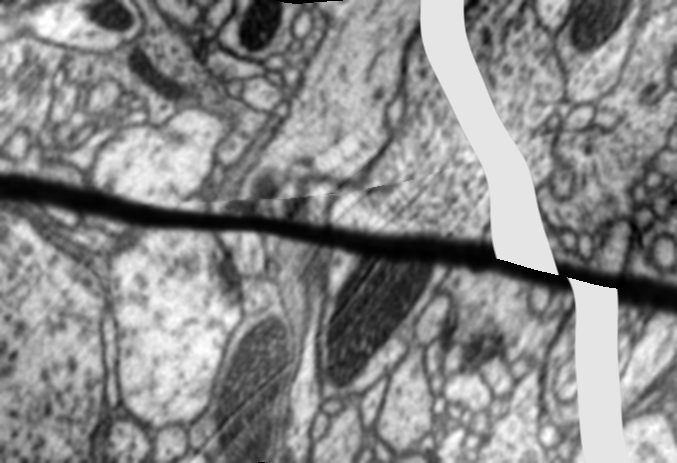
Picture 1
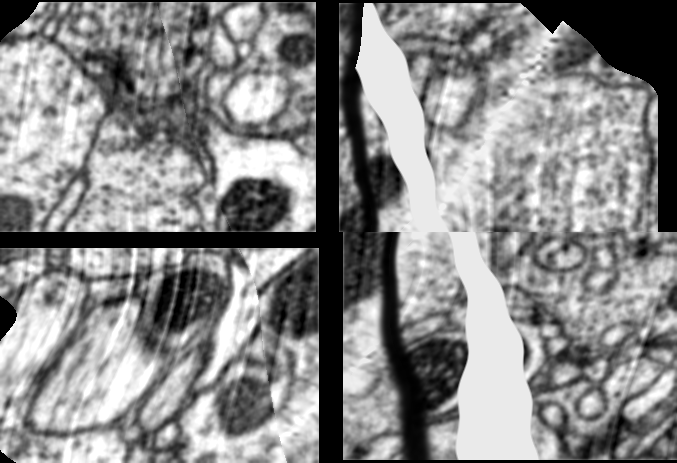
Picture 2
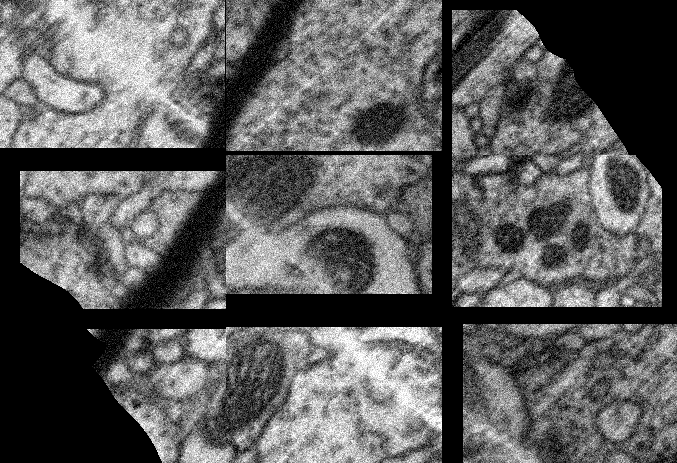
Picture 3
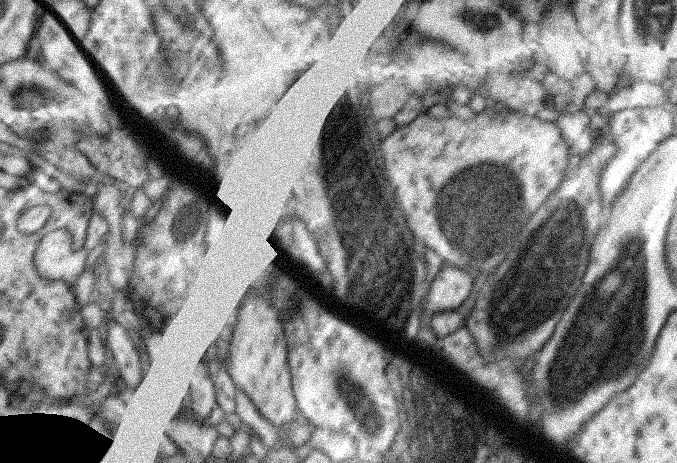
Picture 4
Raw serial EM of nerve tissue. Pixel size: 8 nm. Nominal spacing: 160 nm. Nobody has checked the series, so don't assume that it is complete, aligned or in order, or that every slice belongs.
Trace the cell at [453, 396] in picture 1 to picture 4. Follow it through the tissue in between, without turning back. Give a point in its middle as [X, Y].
[203, 394]

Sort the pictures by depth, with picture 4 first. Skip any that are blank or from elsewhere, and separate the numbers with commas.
4, 1, 3, 2

